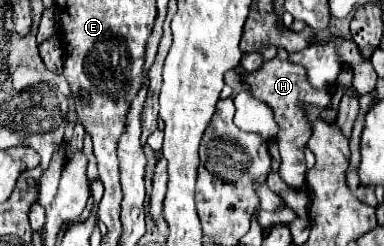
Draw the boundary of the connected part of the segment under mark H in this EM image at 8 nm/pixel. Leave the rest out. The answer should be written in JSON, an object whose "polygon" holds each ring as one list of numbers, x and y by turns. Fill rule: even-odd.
{"polygon":[[271,60,265,62,255,74,245,74,245,84,239,82,239,74,237,70,231,70,225,74,225,84,229,84,235,92,241,90,253,90,257,92,255,96,263,102,267,102,267,106,271,106,273,114,275,114,275,122,279,124,279,134,277,134,277,144,279,144,279,152,281,152,281,168,279,174,281,178,295,190,299,190,305,184,305,146,307,140,313,134,313,126,307,118,307,110,303,108,303,104,315,106,315,108,329,108,331,106,331,90,315,90,315,86,311,86,307,82,307,72,303,70,303,66,295,66,287,60]]}

